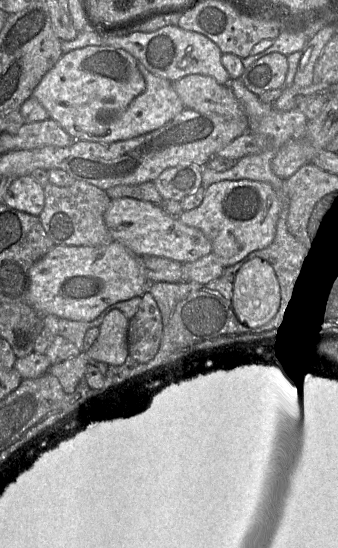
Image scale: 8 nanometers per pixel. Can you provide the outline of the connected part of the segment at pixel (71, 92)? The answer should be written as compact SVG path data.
M86 46L63 54L32 96L74 140L112 143L154 131L185 107L172 82L148 71L121 48Z

